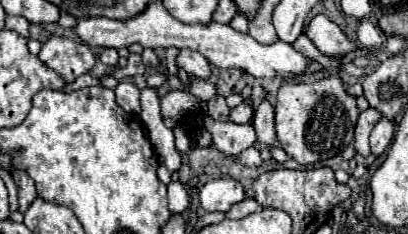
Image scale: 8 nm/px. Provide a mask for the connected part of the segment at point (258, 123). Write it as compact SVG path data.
M265 97L261 105L255 111L255 133L257 141L267 143L267 145L277 145L277 135L275 135L275 123L273 123L273 103Z

